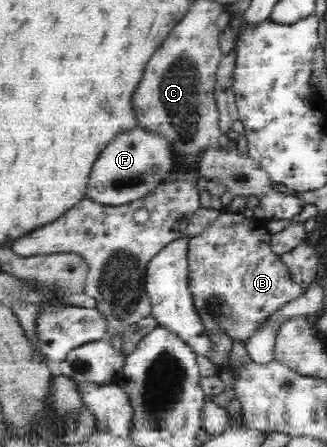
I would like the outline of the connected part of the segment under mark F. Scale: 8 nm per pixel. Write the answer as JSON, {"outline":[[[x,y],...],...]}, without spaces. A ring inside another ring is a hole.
{"outline":[[[132,128],[116,134],[100,152],[89,174],[86,197],[108,207],[129,204],[147,198],[168,180],[178,180],[182,166],[179,154],[166,138],[147,129]]]}

